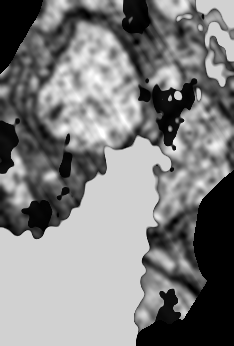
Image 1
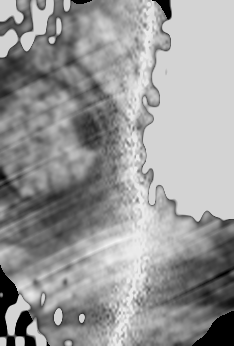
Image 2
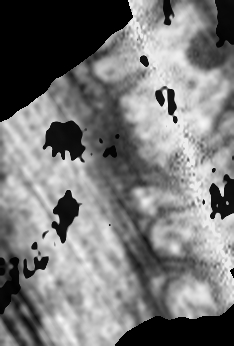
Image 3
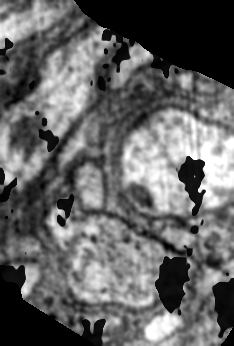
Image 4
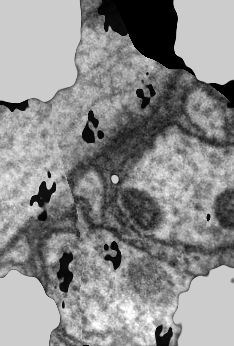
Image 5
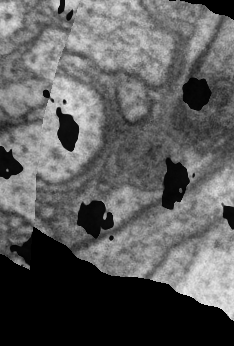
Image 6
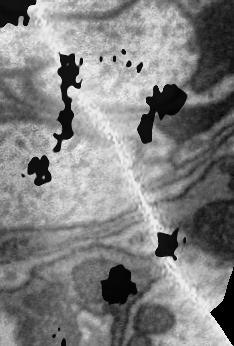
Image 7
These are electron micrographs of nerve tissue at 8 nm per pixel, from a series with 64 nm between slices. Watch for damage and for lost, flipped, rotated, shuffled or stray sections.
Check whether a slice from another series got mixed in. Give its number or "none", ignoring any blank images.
7

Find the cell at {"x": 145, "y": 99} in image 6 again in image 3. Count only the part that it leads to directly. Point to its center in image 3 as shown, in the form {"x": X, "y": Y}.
{"x": 151, "y": 200}

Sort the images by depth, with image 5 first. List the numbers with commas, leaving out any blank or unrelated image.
5, 3, 2, 4, 1, 6

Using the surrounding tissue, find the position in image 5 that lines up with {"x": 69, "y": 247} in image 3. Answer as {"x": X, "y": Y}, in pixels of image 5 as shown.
{"x": 19, "y": 160}

